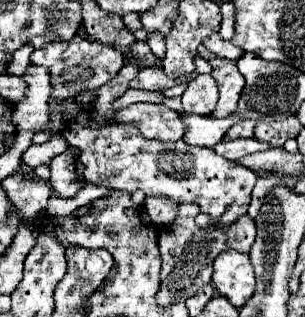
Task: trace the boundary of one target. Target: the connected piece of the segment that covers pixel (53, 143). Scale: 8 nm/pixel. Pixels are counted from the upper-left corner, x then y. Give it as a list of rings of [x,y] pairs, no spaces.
[[[51,136],[51,140],[45,142],[45,144],[31,144],[21,158],[23,158],[23,162],[29,164],[31,168],[37,168],[37,166],[41,166],[41,164],[49,166],[51,160],[53,160],[55,156],[59,156],[59,152],[65,152],[65,150],[67,150],[65,138],[61,138],[61,136]]]

